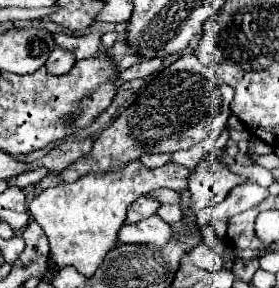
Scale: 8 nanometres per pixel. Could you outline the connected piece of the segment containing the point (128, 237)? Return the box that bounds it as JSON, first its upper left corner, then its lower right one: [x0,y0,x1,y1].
[119,216,171,246]

